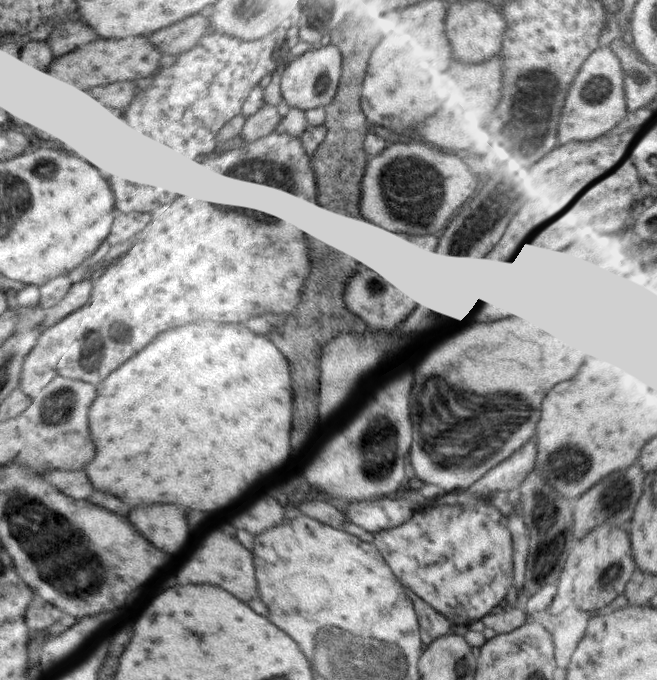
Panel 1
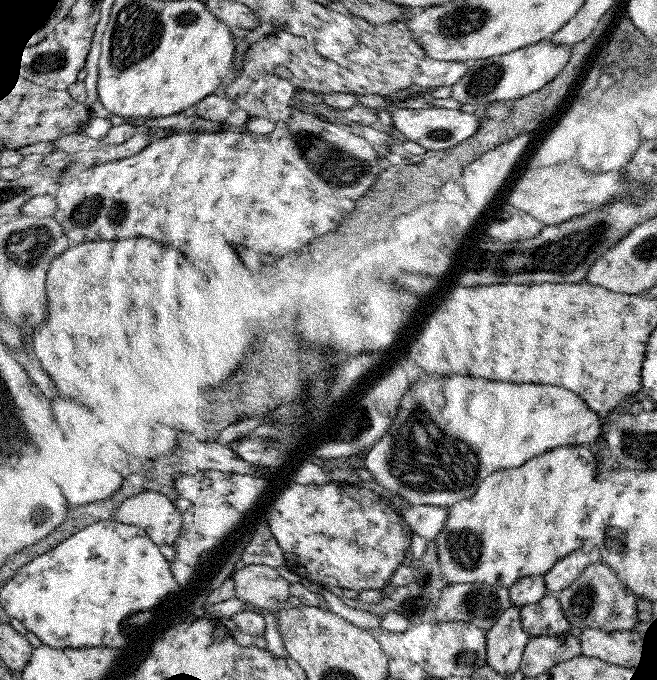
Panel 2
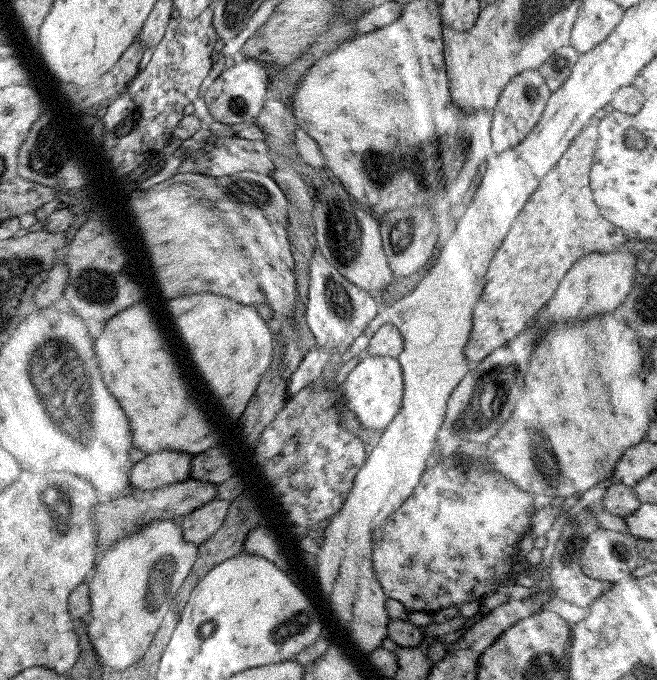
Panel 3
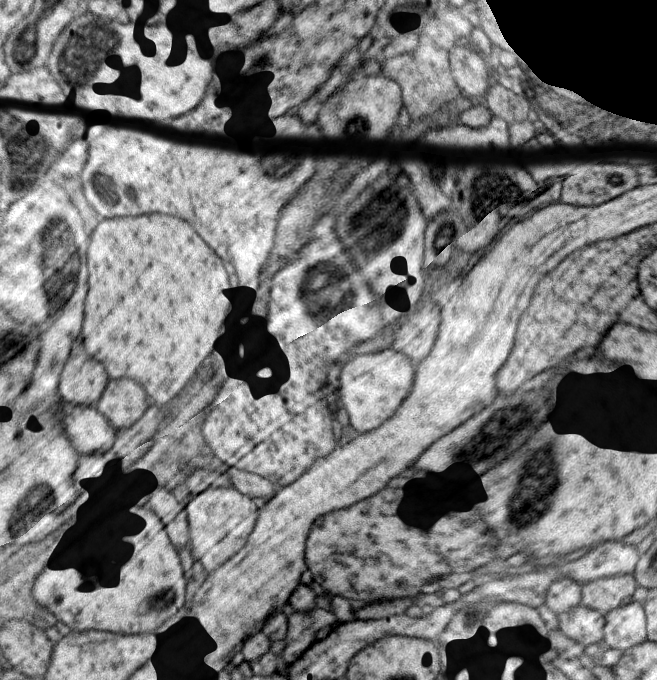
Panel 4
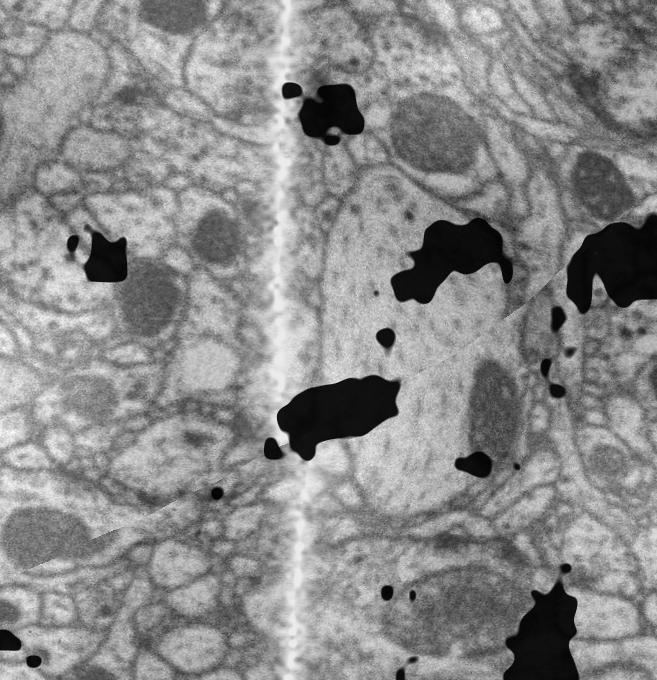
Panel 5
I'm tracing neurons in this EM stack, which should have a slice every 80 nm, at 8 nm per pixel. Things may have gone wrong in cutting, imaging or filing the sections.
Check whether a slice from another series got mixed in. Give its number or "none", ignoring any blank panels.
5

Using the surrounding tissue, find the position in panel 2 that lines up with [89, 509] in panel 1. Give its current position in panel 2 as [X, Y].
[22, 374]

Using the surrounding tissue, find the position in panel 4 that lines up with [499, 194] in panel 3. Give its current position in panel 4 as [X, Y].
[552, 230]

